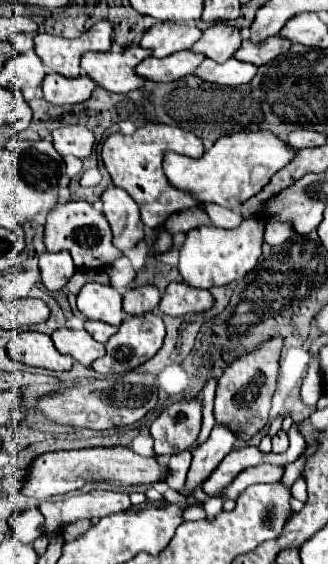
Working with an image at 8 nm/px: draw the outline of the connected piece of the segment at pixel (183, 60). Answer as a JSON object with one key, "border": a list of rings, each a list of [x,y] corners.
{"border":[[[190,50],[176,52],[168,58],[152,58],[148,56],[136,66],[136,74],[144,80],[152,82],[174,82],[188,74],[192,74],[200,62],[204,60],[202,54],[194,54]]]}

